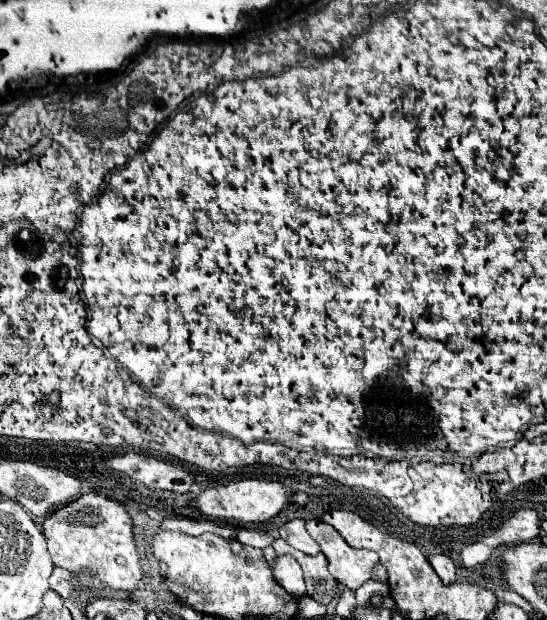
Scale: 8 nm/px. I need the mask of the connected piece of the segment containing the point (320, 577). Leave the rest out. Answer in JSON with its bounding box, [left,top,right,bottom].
[272,538,340,604]

